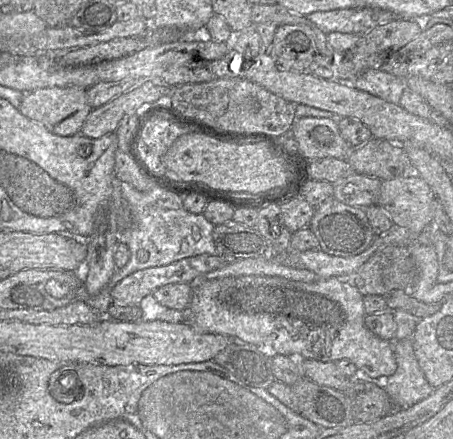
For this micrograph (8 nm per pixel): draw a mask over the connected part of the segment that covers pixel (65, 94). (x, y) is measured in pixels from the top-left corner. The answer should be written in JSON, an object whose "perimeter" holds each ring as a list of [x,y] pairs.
{"perimeter":[[[67,86],[24,93],[19,110],[54,134],[72,136],[81,131],[92,108],[87,102],[86,89]]]}

